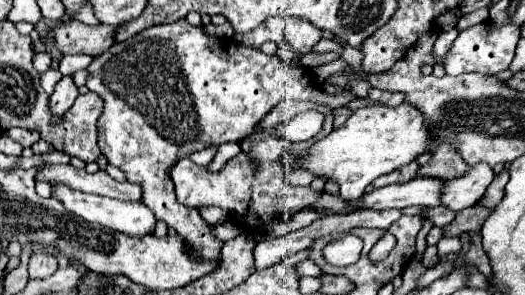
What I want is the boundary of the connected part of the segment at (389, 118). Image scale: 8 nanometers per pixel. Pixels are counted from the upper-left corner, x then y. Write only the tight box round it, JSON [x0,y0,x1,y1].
[300,105,436,203]

